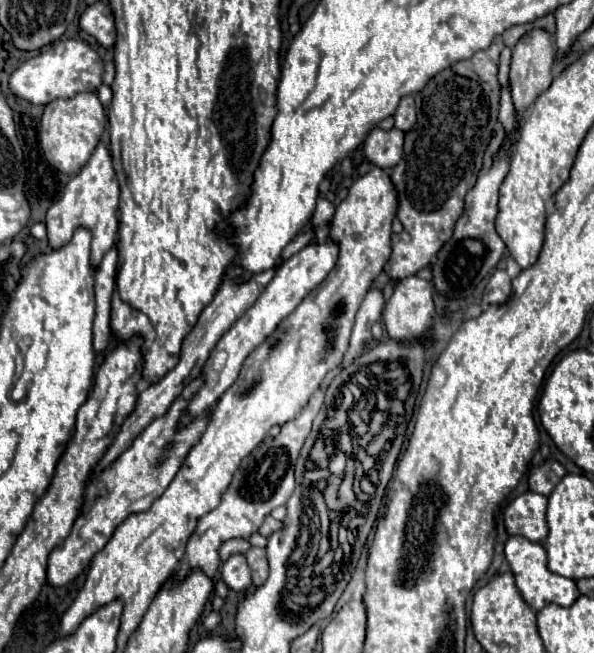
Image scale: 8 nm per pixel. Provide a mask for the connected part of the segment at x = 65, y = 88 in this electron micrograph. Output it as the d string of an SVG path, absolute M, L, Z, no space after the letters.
M62 39L42 49L38 55L22 63L10 77L10 91L32 105L48 105L54 99L68 99L80 91L96 91L102 85L104 61L82 39Z

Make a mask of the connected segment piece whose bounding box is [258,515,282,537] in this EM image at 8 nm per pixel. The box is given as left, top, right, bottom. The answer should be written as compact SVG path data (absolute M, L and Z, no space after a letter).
M268 515L268 517L264 519L264 523L260 525L260 529L258 529L258 533L260 533L262 537L268 537L268 535L270 535L272 531L278 531L280 527L282 527L282 523L280 523L280 521L276 521L274 517L270 517L270 515Z

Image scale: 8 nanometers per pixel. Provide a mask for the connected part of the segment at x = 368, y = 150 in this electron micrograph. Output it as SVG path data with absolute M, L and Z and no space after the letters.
M376 127L366 137L362 149L364 149L366 159L372 165L380 169L388 169L388 167L394 167L402 159L402 145L404 145L402 131L396 131L396 129L382 131Z

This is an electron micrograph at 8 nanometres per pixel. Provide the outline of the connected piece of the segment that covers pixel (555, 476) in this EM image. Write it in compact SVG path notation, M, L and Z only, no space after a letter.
M544 461L528 479L528 485L534 493L540 493L540 495L550 495L552 489L556 487L556 483L560 483L560 479L566 475L566 469L558 463L558 461Z

